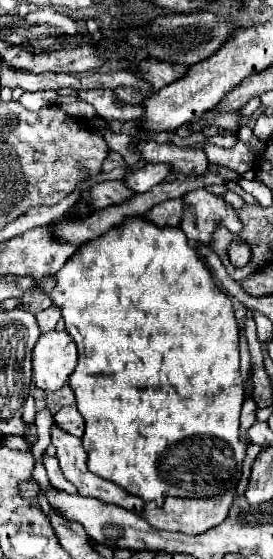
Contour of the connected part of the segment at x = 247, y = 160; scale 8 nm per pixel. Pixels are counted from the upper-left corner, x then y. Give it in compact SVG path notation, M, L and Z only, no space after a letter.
M237 141L235 147L231 147L231 149L217 147L217 145L207 145L205 153L207 153L211 163L221 163L221 165L225 165L229 169L235 169L241 175L253 169L251 157L249 157L249 147L243 141Z

